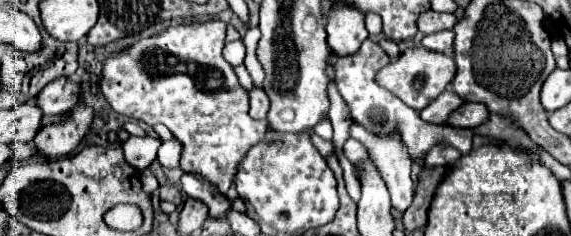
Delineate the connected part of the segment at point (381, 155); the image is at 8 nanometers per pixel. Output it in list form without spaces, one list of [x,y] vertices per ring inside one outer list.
[[[351,124],[349,134],[351,138],[365,144],[369,160],[377,168],[379,176],[383,178],[391,194],[391,206],[399,212],[405,212],[413,200],[413,180],[411,180],[411,160],[401,140],[397,138],[381,140],[377,136],[369,136],[365,128],[361,128],[359,124]]]

